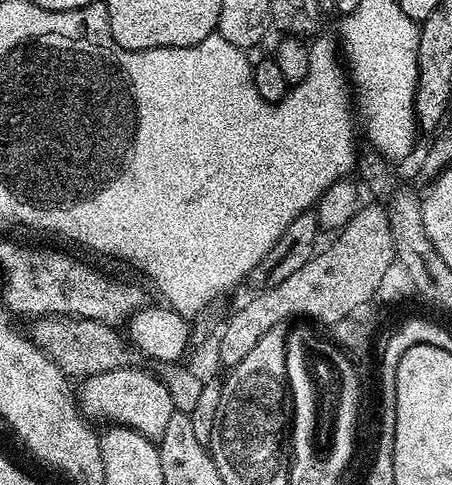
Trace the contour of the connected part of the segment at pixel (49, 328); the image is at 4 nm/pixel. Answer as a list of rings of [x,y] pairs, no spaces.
[[[45,316],[31,321],[30,335],[43,352],[48,353],[69,378],[87,378],[115,368],[131,368],[137,363],[138,353],[111,324],[81,316]]]

